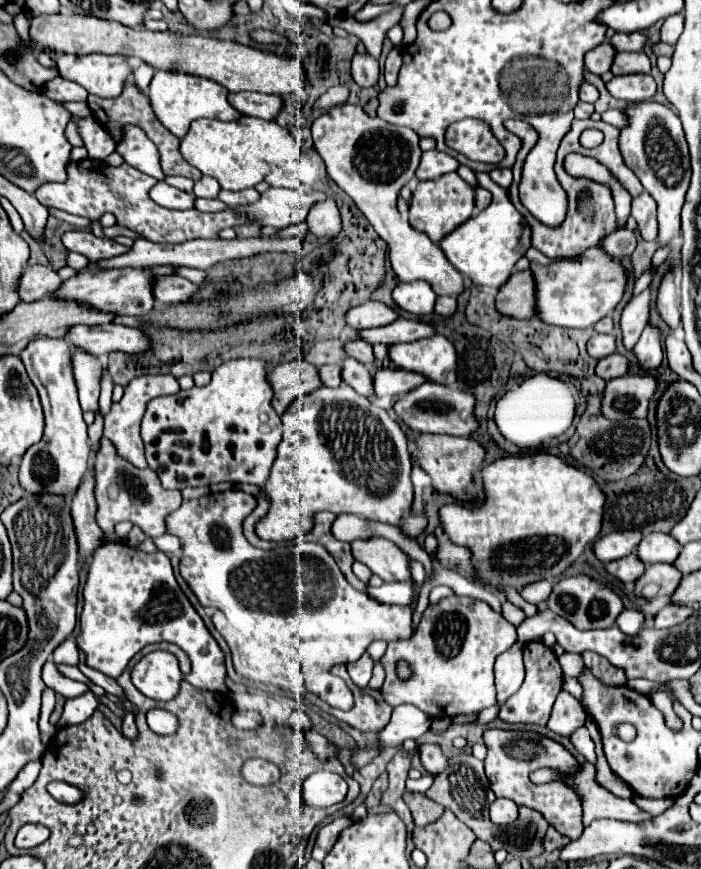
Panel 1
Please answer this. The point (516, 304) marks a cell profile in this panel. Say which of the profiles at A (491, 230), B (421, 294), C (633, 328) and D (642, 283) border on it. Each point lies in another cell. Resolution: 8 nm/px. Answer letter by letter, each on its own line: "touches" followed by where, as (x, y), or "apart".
A: touches (508, 279)
B: apart
C: apart
D: apart

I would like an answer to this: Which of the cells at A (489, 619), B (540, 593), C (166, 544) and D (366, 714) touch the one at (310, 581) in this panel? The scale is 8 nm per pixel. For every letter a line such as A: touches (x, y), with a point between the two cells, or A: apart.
A: touches (401, 638)
B: apart
C: touches (176, 536)
D: touches (351, 691)

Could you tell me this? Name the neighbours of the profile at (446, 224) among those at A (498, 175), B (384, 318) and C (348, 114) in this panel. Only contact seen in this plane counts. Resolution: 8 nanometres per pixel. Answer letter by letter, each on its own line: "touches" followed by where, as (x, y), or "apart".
A: apart
B: apart
C: touches (421, 232)

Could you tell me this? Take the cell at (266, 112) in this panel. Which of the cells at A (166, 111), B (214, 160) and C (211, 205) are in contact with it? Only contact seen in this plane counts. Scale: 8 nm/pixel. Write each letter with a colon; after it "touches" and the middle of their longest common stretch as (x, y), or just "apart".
A: touches (233, 105)
B: touches (258, 117)
C: apart

